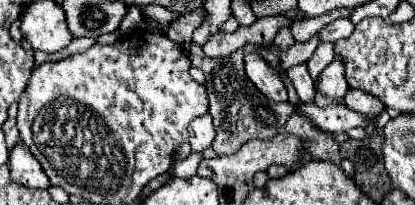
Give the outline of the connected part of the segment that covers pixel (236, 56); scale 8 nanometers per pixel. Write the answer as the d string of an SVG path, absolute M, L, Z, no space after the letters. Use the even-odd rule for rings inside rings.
M192 43L188 49L188 57L192 61L192 67L198 67L206 75L206 91L210 101L210 115L214 119L216 139L212 143L212 149L218 155L232 155L236 153L244 143L252 139L272 139L280 127L284 127L286 119L294 113L292 103L276 103L260 95L260 91L254 87L254 83L244 73L244 49L234 51L226 59L210 59L202 53L202 47Z

